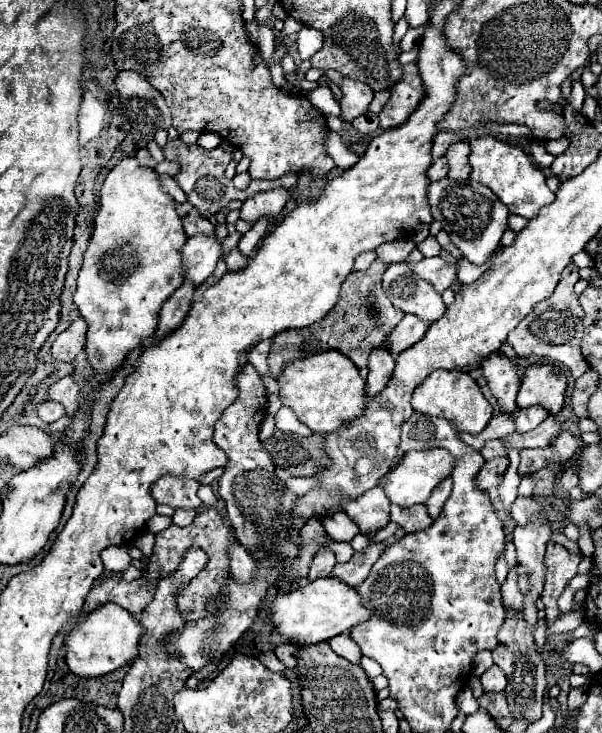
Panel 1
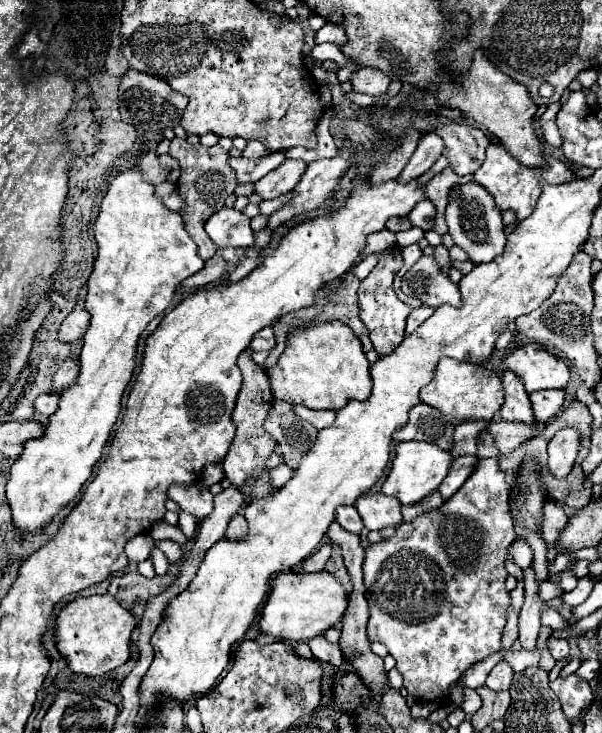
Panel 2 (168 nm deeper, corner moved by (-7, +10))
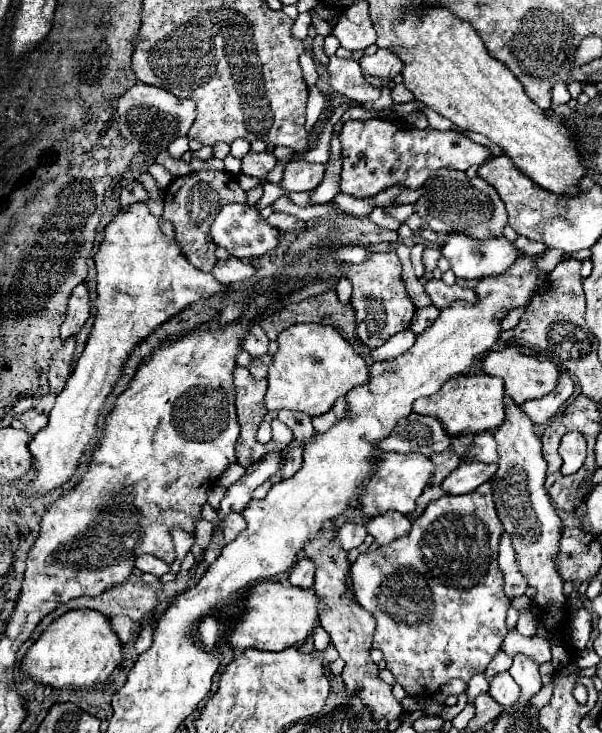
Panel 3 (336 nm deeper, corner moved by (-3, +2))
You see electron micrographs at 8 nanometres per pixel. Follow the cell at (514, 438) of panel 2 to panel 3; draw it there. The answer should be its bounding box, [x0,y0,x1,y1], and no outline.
[462,431,498,463]

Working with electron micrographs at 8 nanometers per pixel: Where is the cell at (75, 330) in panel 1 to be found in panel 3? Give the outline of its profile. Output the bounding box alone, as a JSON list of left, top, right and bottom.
[60,283,90,339]

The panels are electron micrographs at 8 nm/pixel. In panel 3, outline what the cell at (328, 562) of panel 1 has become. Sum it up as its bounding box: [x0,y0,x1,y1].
[288,557,314,589]

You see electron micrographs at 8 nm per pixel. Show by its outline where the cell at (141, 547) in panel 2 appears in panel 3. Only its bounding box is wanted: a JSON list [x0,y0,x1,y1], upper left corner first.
[134,555,170,577]

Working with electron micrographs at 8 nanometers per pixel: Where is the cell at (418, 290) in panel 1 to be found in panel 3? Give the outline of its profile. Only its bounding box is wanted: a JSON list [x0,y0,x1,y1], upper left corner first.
[424,279,478,309]

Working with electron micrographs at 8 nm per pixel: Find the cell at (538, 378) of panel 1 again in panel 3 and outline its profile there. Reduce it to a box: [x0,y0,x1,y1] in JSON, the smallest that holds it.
[482,347,558,403]

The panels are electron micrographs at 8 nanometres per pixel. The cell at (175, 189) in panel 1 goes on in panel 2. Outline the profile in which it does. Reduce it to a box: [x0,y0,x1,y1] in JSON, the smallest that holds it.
[140,151,170,185]

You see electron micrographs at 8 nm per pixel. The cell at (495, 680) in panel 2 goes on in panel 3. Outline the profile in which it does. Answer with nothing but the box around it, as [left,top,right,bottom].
[488,673,520,707]

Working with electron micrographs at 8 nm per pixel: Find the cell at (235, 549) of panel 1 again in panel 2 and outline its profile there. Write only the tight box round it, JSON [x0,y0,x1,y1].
[226,515,248,541]

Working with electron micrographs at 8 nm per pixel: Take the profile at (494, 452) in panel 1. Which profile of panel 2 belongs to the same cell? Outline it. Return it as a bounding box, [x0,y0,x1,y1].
[478,431,498,457]

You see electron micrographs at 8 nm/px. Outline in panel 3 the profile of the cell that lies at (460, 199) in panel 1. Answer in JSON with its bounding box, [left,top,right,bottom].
[442,233,520,279]

